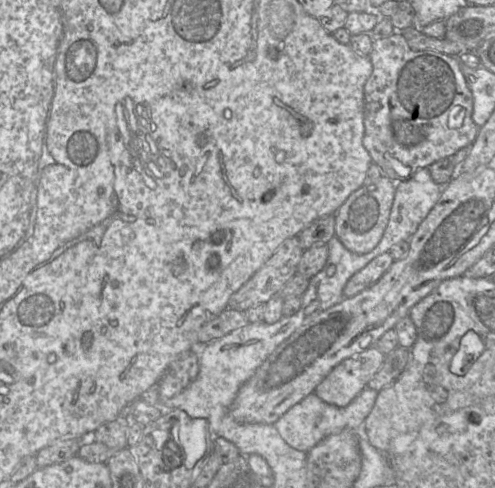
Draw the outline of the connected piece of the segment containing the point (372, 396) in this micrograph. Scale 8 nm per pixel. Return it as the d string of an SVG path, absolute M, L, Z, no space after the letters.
M365 388L346 407L328 404L320 399L316 393L311 393L301 402L290 408L273 425L291 447L308 452L324 438L339 433L342 430L350 429L356 431L358 435L361 434L361 428L375 405L378 393L377 390Z

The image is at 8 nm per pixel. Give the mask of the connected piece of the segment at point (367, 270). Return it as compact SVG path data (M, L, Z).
M389 252L371 260L363 269L354 274L343 289L344 298L350 298L377 282L394 262Z

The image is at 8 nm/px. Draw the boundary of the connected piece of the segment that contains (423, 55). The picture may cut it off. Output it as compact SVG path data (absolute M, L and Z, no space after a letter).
M395 31L389 37L374 39L369 59L373 71L364 85L363 145L382 169L382 176L395 183L407 180L417 170L454 155L475 141L479 127L472 119L473 96L458 57L434 50L412 50L402 33Z

